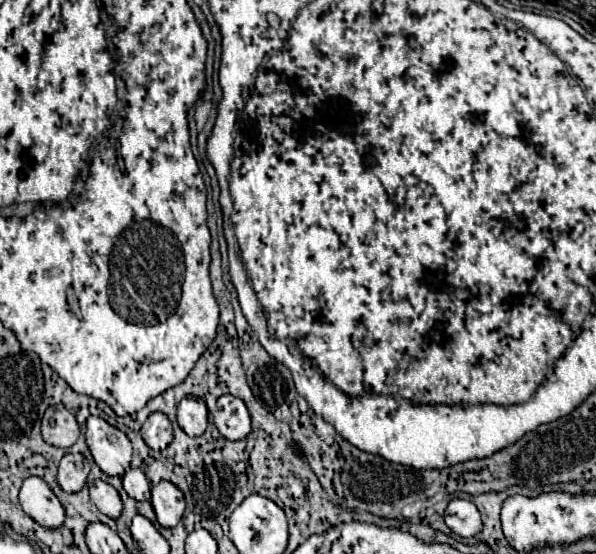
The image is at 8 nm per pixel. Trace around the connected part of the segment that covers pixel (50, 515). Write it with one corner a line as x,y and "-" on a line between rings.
28,477
20,489
20,505
26,515
46,529
58,529
64,523
64,507
40,477

